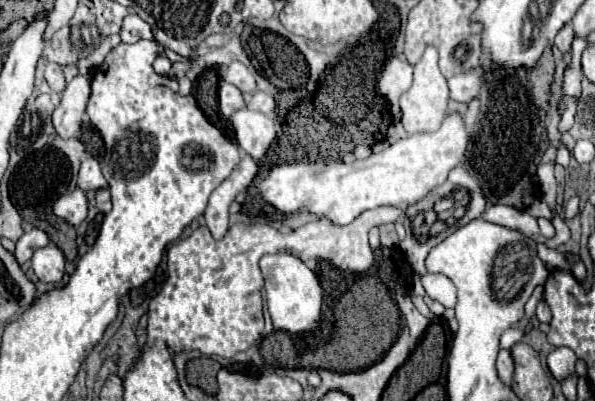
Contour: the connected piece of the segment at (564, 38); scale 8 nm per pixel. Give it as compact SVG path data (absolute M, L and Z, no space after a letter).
M567 22L559 34L555 36L555 46L561 50L561 52L569 52L571 50L571 42L573 42L573 26L571 22Z

